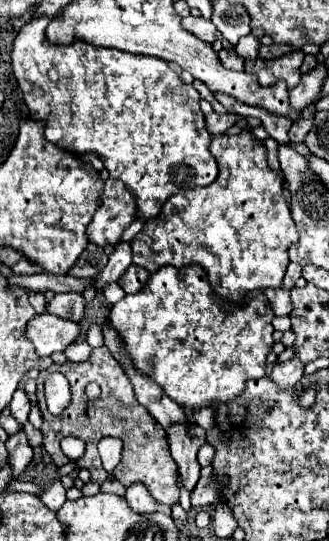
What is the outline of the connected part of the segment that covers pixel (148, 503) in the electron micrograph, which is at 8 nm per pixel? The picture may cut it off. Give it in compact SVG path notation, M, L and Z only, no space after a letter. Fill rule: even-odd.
M129 485L125 499L131 505L131 509L137 513L155 513L155 511L161 511L167 515L171 513L169 505L161 505L159 501L155 501L151 493L145 489L145 485Z

